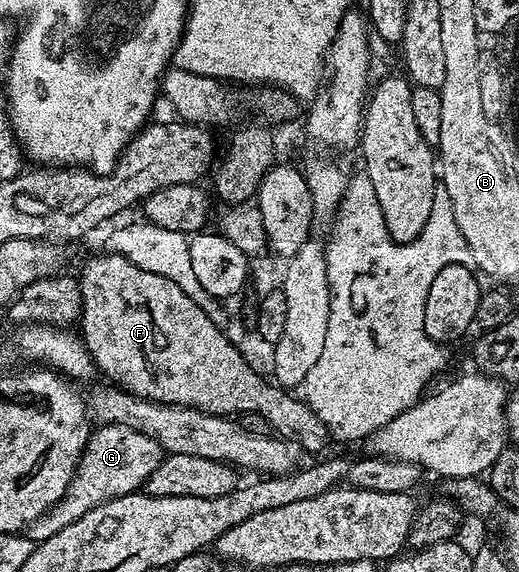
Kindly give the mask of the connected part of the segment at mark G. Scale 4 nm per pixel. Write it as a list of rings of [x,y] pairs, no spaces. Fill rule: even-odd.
[[[114,424],[94,427],[87,438],[83,454],[77,463],[77,473],[73,475],[68,490],[63,494],[63,498],[59,498],[56,506],[29,524],[29,539],[40,542],[51,538],[71,522],[82,518],[83,514],[87,514],[93,507],[138,491],[145,485],[147,478],[151,478],[151,470],[159,466],[162,458],[163,449],[137,430],[127,430],[127,426]]]

